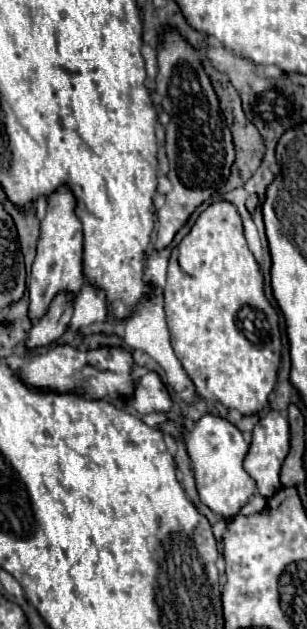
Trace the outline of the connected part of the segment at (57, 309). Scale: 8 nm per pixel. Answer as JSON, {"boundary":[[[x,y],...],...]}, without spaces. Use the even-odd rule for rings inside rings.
{"boundary":[[[58,292],[50,302],[48,312],[38,322],[34,322],[26,346],[36,348],[36,346],[46,346],[58,340],[66,332],[72,312],[74,312],[74,294]]]}

